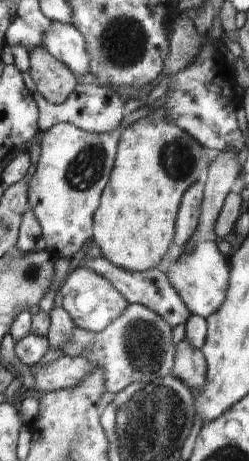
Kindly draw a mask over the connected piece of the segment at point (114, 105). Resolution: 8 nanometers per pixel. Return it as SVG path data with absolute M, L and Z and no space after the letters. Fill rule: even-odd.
M77 84L67 100L60 105L46 101L39 92L32 94L35 96L37 106L40 107L39 125L41 132L49 130L57 123L72 123L73 126L80 127L81 130L92 131L93 133L110 133L115 128L119 128L124 117L125 99L109 86Z

